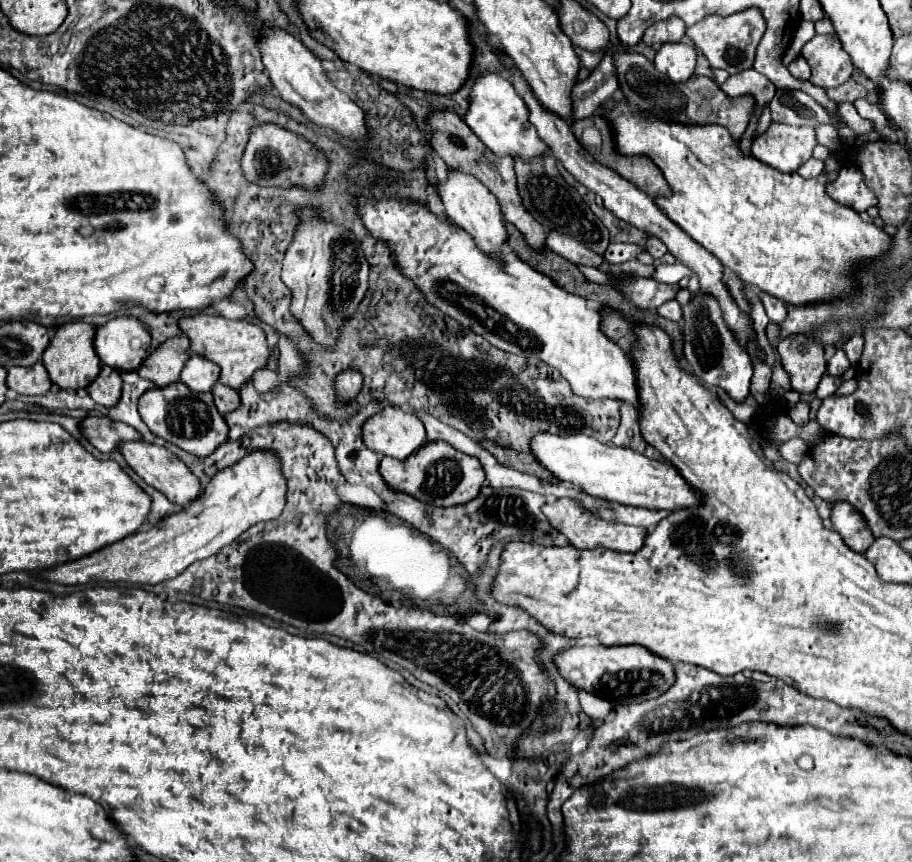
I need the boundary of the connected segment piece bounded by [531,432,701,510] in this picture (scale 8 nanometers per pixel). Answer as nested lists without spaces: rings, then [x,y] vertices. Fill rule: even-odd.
[[[537,432],[531,440],[531,452],[541,466],[545,466],[557,480],[579,486],[585,494],[611,500],[627,506],[675,510],[685,506],[697,506],[701,494],[681,478],[681,474],[667,462],[649,460],[629,448],[617,448],[613,444],[601,444],[587,434],[559,436],[551,432]]]

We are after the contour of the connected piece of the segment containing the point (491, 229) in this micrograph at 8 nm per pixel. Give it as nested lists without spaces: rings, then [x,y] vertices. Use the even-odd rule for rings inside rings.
[[[449,170],[447,180],[437,184],[437,192],[445,206],[445,214],[457,226],[461,226],[475,240],[475,244],[481,250],[485,250],[487,254],[493,256],[505,248],[507,232],[505,232],[505,224],[503,224],[503,216],[501,216],[497,198],[475,176],[469,176],[465,172],[457,172],[457,170]]]

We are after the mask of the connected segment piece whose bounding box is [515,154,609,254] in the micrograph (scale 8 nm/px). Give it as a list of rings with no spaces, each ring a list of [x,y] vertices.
[[[551,154],[533,158],[529,162],[515,156],[515,174],[517,174],[517,188],[523,198],[523,206],[531,212],[531,216],[537,222],[541,222],[547,230],[557,230],[577,238],[581,244],[585,244],[589,250],[597,254],[605,254],[609,246],[609,230],[589,210],[589,206],[579,196],[579,192],[563,180],[563,176],[557,170],[557,160]]]

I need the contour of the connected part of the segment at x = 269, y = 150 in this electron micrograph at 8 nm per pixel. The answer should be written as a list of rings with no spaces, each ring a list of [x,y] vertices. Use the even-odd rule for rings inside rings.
[[[273,122],[253,126],[253,132],[249,134],[241,160],[243,178],[253,180],[261,188],[283,188],[283,190],[301,188],[305,192],[319,192],[323,188],[327,168],[329,160],[323,150],[319,150],[307,138]]]

